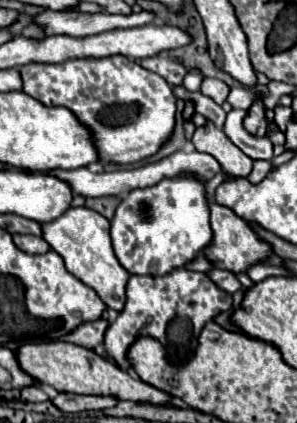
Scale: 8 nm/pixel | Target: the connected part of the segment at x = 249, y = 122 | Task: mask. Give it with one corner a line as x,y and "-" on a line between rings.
262,100
256,102
250,110
248,110
248,116
244,118
244,128
250,132
250,134
256,134
256,136
264,136
266,134
266,118
264,118
264,106
262,106

